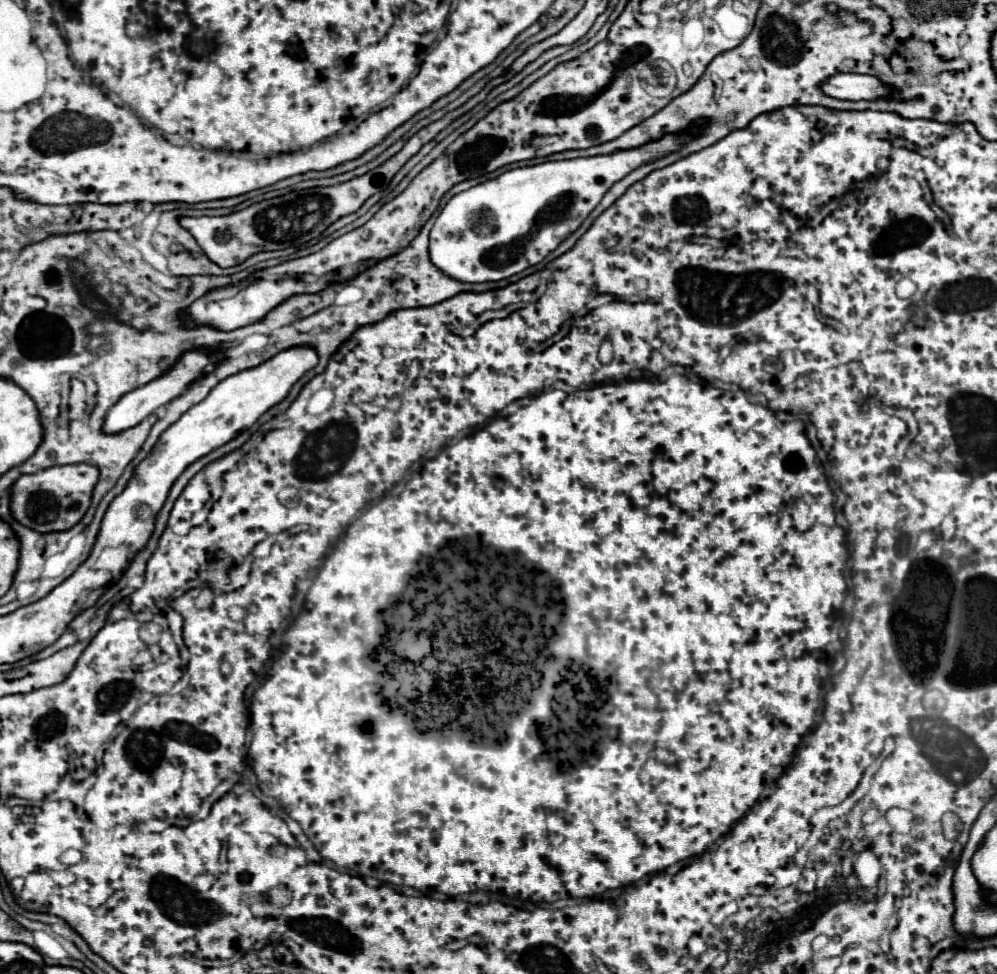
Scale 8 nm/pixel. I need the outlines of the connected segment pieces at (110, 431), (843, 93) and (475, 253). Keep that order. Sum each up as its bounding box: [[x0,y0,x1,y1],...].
[[102,353,216,435],[822,73,882,99],[430,137,686,283]]

